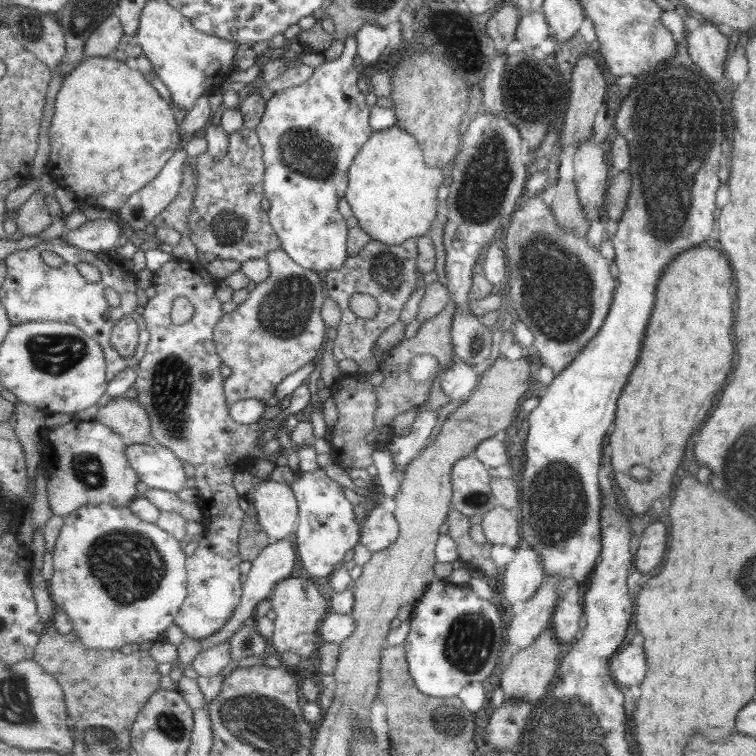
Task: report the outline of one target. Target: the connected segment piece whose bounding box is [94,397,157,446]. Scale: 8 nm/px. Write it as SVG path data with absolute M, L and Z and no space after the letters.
M116 397L98 409L95 419L119 434L127 443L156 445L150 432L150 419L134 399Z

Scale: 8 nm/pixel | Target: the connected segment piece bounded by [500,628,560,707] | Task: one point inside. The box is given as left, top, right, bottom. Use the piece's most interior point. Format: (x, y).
(531, 670)

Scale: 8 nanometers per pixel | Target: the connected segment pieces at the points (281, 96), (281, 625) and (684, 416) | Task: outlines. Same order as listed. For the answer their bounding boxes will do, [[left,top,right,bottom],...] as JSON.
[[255,36,372,272],[269,577,330,658],[608,246,734,514]]

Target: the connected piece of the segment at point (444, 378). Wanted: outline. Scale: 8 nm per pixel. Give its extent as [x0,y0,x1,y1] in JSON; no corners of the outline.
[439,359,480,402]

